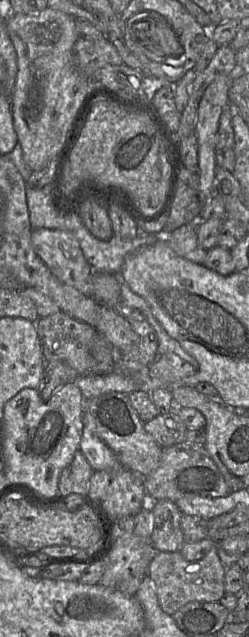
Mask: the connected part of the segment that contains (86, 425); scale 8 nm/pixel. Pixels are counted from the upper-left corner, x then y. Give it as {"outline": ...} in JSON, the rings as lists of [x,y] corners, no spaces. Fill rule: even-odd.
{"outline":[[[87,401],[83,414],[83,432],[80,441],[80,450],[88,460],[94,471],[121,470],[125,468],[116,458],[113,451],[94,433],[94,421],[87,412]]]}

